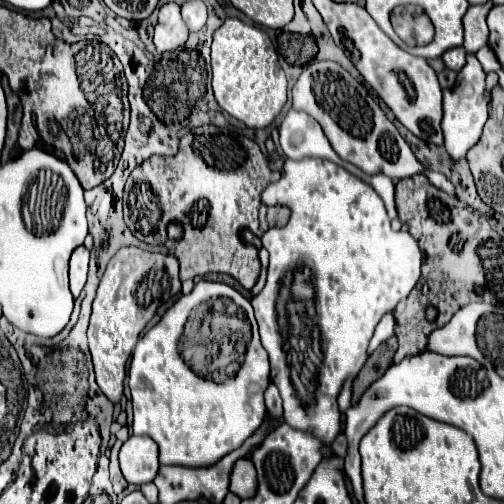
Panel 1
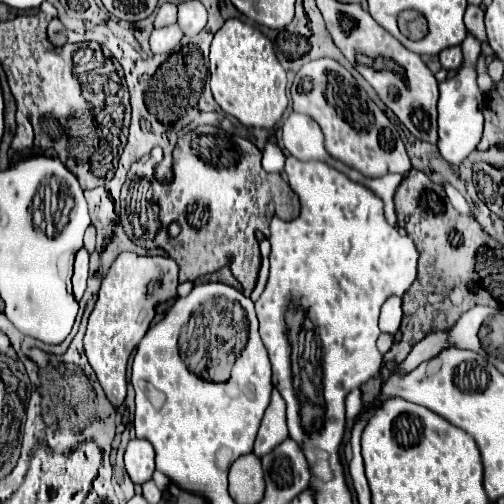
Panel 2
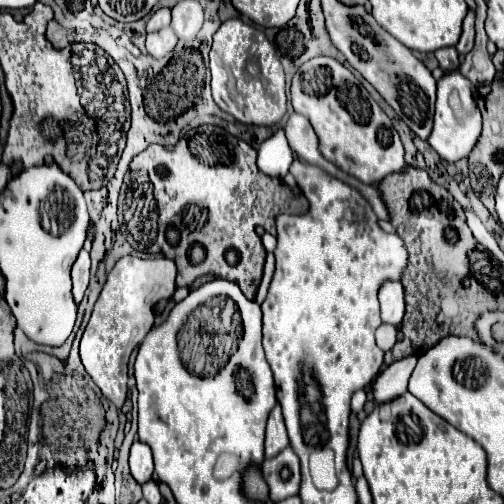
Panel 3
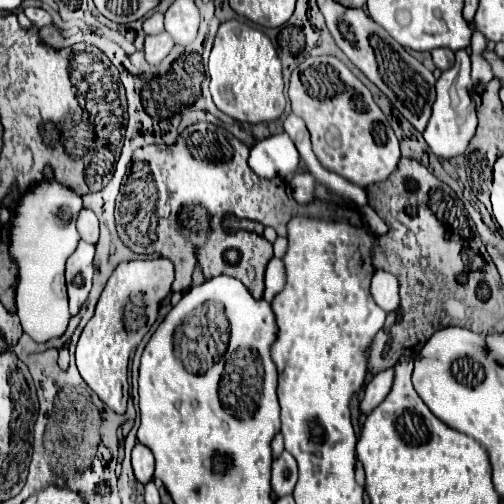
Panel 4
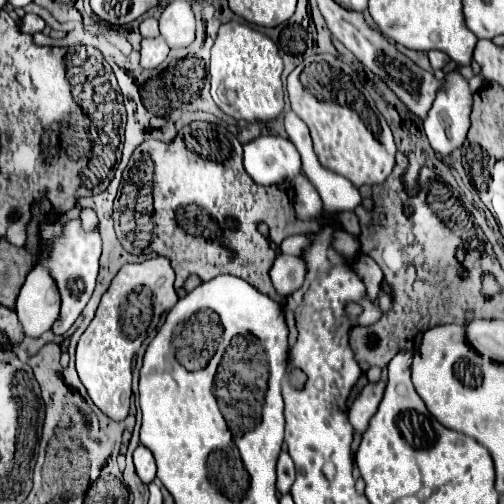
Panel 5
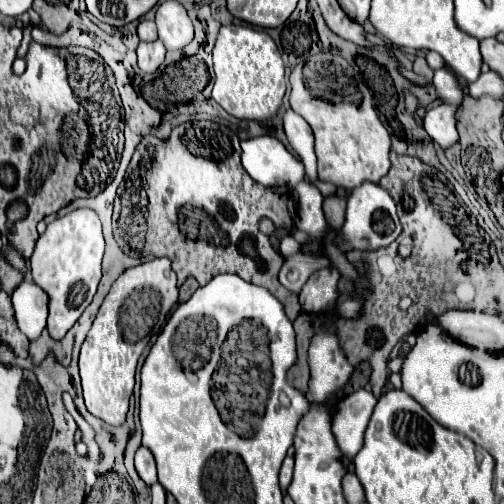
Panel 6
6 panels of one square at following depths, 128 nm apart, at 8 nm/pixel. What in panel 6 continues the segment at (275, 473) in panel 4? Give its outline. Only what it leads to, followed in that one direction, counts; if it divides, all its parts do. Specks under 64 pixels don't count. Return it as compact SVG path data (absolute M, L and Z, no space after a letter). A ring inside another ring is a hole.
M288 454L282 462L282 468L280 468L280 488L286 490L292 482L292 466L294 466L294 458Z

